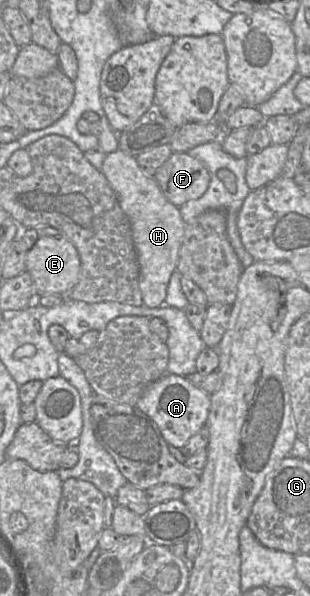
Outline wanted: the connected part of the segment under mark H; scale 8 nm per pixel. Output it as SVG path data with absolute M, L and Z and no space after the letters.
M121 150L106 154L101 171L116 193L119 204L131 224L143 304L150 308L165 305L167 286L172 273L176 270L185 233L186 224L179 207L165 197L153 176L141 171L134 156Z

